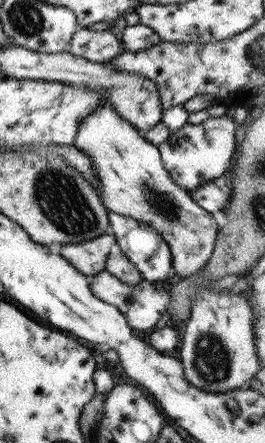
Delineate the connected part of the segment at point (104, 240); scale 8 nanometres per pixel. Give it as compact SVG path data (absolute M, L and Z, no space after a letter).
M104 234L80 244L62 244L62 255L78 272L86 277L96 276L98 272L106 271L106 262L110 252L117 248L115 235Z

